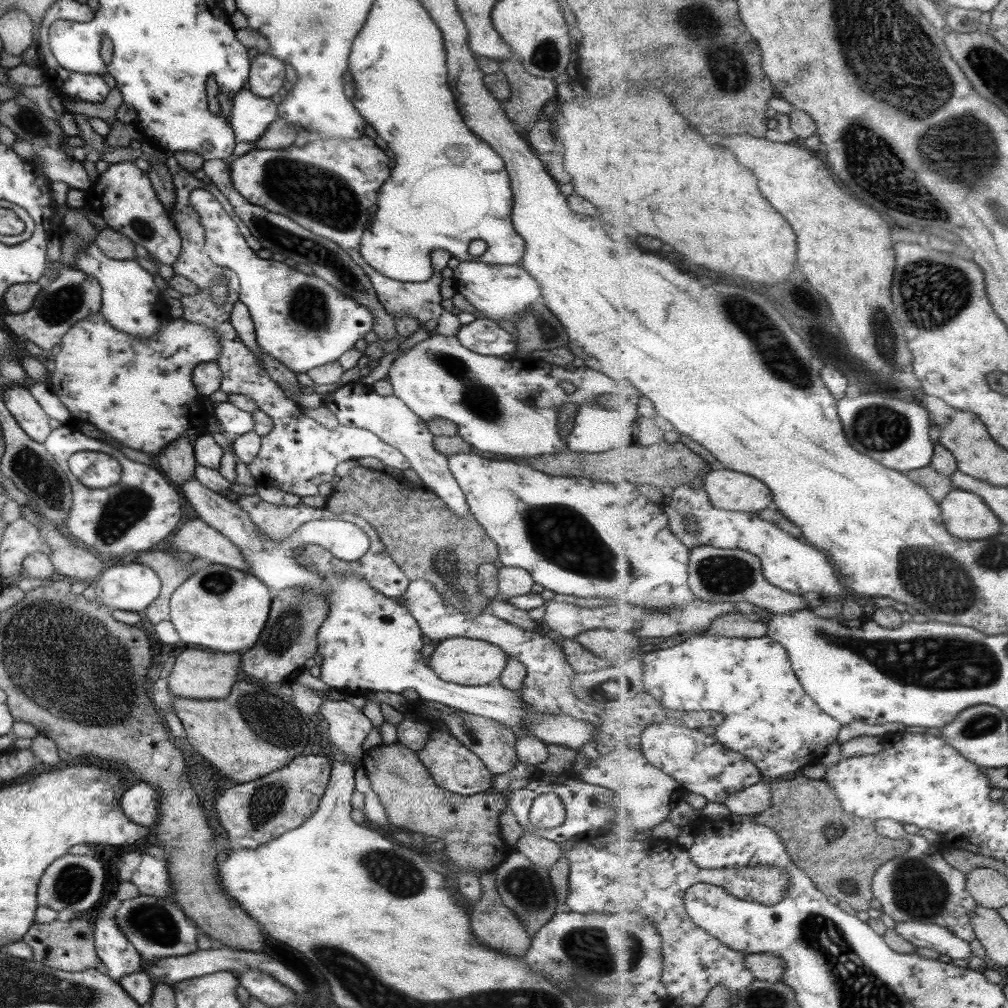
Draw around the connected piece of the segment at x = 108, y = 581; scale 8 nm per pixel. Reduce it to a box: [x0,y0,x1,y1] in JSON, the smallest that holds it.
[94,563,159,612]

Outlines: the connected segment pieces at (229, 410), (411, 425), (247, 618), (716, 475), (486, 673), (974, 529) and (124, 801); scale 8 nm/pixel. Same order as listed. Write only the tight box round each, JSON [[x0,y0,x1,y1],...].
[[211,400,254,437],[322,383,469,517],[168,563,270,653],[703,467,774,513],[430,637,507,686],[940,488,1002,540],[120,781,158,828]]

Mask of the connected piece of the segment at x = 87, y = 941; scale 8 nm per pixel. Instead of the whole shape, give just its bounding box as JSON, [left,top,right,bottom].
[22,919,100,972]

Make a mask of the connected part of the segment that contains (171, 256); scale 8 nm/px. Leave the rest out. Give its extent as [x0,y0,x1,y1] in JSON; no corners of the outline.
[84,162,180,267]

